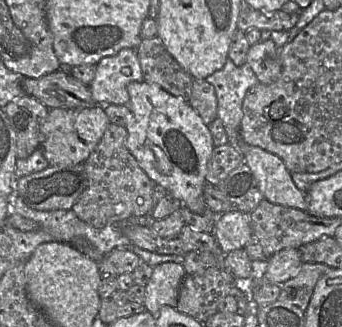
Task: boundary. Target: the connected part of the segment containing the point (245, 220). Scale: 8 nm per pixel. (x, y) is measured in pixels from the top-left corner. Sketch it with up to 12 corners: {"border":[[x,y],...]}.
{"border":[[249,213],[218,216],[213,235],[222,251],[244,248],[253,237]]}

